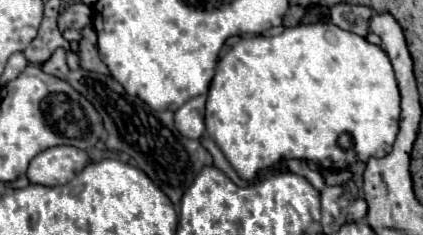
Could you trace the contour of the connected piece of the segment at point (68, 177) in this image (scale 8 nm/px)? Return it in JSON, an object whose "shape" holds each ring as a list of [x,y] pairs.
{"shape":[[[53,146],[31,160],[27,176],[33,184],[59,186],[71,182],[89,162],[91,158],[85,150],[77,150],[75,146]]]}

